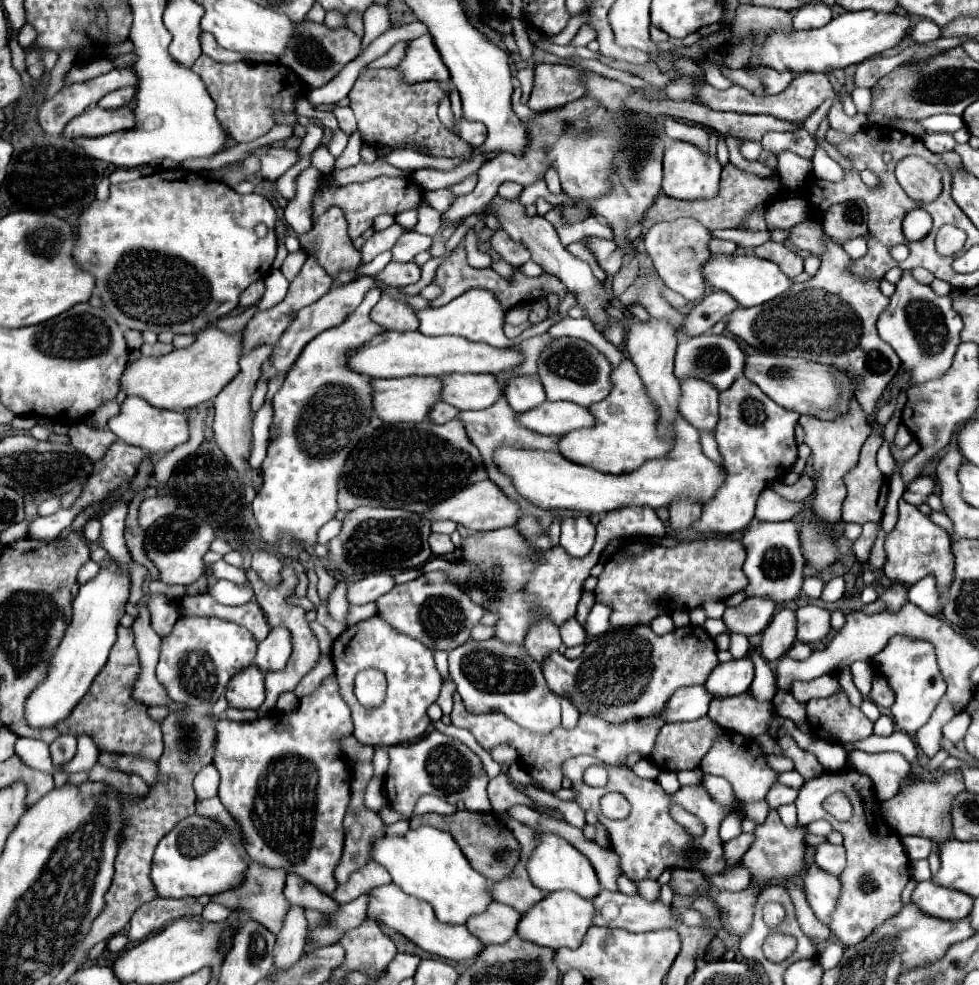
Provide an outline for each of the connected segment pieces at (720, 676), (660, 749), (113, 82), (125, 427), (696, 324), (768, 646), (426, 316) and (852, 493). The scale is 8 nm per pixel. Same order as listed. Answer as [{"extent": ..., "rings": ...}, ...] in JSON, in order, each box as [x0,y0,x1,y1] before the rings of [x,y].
[{"extent":[705,657,755,697],"rings":[[[749,657],[731,659],[727,663],[719,663],[713,669],[705,687],[707,691],[711,691],[713,697],[739,695],[751,687],[753,677],[755,677],[755,667]]]},{"extent":[655,717,717,769],"rings":[[[709,717],[687,723],[665,723],[655,741],[655,765],[659,769],[697,769],[717,739],[717,725]]]},{"extent":[39,67,139,135],"rings":[[[129,67],[129,69],[113,69],[113,71],[105,73],[105,75],[89,79],[85,83],[75,83],[71,87],[63,87],[53,99],[45,101],[43,107],[39,109],[39,123],[41,123],[45,133],[59,135],[73,117],[81,115],[91,103],[99,103],[99,99],[103,99],[103,95],[107,95],[107,93],[111,93],[115,89],[121,89],[121,87],[137,87],[137,85],[139,85],[139,77],[137,77],[135,69]]]},{"extent":[109,397,189,455],"rings":[[[127,397],[125,403],[121,405],[121,413],[109,421],[109,429],[121,441],[125,441],[129,445],[137,445],[155,455],[165,455],[189,439],[189,423],[183,413],[157,409],[141,397]]]},{"extent":[681,291,739,335],"rings":[[[713,291],[707,295],[699,305],[691,309],[691,313],[685,319],[685,327],[681,329],[681,335],[703,335],[707,333],[717,321],[725,319],[731,311],[735,311],[739,305],[731,295],[725,291]]]},{"extent":[761,609,795,661],"rings":[[[781,609],[773,615],[771,623],[763,631],[761,655],[767,661],[781,659],[795,643],[795,611]]]},{"extent":[417,289,555,347],"rings":[[[469,289],[461,297],[453,299],[451,303],[443,305],[443,307],[437,307],[437,309],[431,309],[431,307],[429,309],[419,309],[417,317],[419,317],[419,331],[423,335],[461,335],[461,337],[465,337],[469,341],[487,343],[487,345],[493,345],[493,347],[518,345],[521,341],[529,337],[546,333],[550,326],[555,324],[554,320],[547,318],[525,330],[513,341],[510,341],[505,337],[505,333],[503,332],[505,309],[501,307],[497,295],[493,291],[487,291],[487,289]]]},{"extent":[843,427,889,523],"rings":[[[873,427],[873,433],[869,435],[869,439],[865,441],[861,455],[859,455],[859,463],[845,475],[845,485],[847,485],[847,497],[843,503],[843,521],[855,521],[855,523],[881,523],[883,517],[883,509],[887,503],[887,493],[889,493],[889,485],[887,479],[883,477],[883,473],[877,467],[875,455],[879,451],[883,443],[883,437],[879,435],[879,429]]]}]

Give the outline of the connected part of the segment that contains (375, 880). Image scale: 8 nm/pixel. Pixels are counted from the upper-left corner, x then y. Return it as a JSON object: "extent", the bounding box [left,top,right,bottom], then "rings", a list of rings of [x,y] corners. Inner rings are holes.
{"extent":[333,861,391,903],"rings":[[[369,861],[363,869],[355,871],[347,883],[343,883],[335,889],[333,899],[337,903],[347,903],[347,901],[353,901],[359,895],[363,895],[363,893],[367,893],[379,885],[387,885],[389,881],[391,881],[391,877],[387,875],[387,869],[383,869],[375,861]]]}

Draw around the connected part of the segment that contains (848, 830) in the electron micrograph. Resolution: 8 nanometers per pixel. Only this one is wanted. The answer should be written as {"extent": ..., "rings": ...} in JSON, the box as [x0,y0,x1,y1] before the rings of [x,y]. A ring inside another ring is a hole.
{"extent":[795,767,911,947],"rings":[[[845,767],[837,773],[825,771],[819,777],[805,781],[803,787],[799,789],[799,797],[795,799],[795,805],[797,805],[799,825],[811,823],[813,819],[827,819],[833,827],[837,827],[837,831],[845,839],[843,847],[847,849],[847,867],[839,875],[843,891],[829,929],[845,947],[861,943],[879,925],[895,917],[903,907],[901,891],[905,889],[911,877],[909,877],[909,859],[903,849],[901,837],[885,827],[887,823],[881,817],[879,802],[875,801],[871,779],[851,767]],[[839,791],[843,791],[853,805],[853,815],[845,823],[837,821],[833,815],[829,815],[823,809],[823,801]]]}

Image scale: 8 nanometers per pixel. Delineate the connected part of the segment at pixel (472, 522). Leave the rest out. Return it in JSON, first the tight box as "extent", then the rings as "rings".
{"extent":[425,481,521,531],"rings":[[[481,481],[457,491],[451,499],[435,505],[431,511],[425,513],[425,517],[429,521],[451,519],[455,523],[465,525],[471,531],[493,531],[493,529],[515,525],[519,521],[519,513],[521,513],[521,505],[517,501],[509,499],[493,481]]]}

